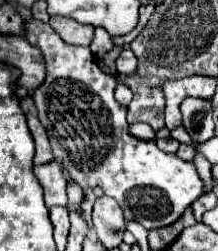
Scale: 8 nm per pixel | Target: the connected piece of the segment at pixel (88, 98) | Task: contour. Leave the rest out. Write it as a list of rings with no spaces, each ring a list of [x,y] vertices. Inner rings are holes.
[[[40,20],[26,22],[24,38],[42,52],[46,62],[46,78],[34,90],[32,98],[38,110],[38,118],[48,130],[54,160],[70,174],[70,178],[80,188],[86,190],[100,186],[106,196],[112,196],[120,204],[126,222],[140,222],[146,230],[162,228],[176,222],[182,216],[184,208],[190,206],[198,196],[202,196],[202,180],[198,178],[194,164],[180,160],[176,154],[162,152],[154,140],[140,140],[128,132],[126,108],[122,108],[114,98],[116,78],[100,70],[90,48],[66,44],[46,22]]]

